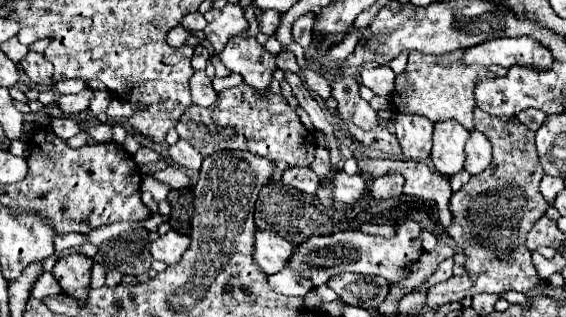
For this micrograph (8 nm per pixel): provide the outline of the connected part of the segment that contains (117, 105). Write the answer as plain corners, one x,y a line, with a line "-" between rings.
112,100
106,114
110,118
130,118
134,116
134,108
130,102
124,102
124,100

